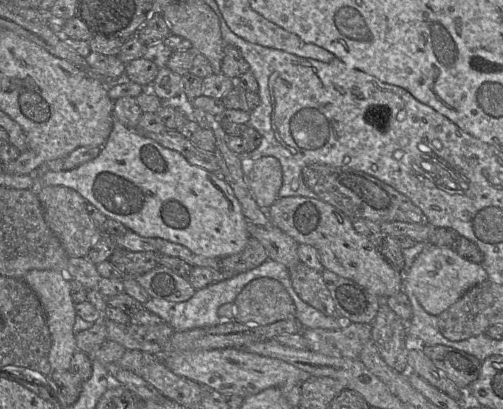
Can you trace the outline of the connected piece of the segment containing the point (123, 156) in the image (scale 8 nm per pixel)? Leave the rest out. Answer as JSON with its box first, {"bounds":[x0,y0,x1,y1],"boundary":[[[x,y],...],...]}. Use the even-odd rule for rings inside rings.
{"bounds":[33,119,251,259],"boundary":[[[114,119],[112,131],[107,141],[102,146],[101,152],[96,158],[71,170],[44,171],[40,174],[34,173],[33,176],[36,178],[36,188],[42,186],[65,186],[71,188],[77,191],[88,203],[94,205],[107,218],[119,221],[126,226],[128,230],[143,237],[161,238],[180,244],[197,255],[222,259],[241,252],[246,247],[248,240],[251,237],[247,228],[247,219],[243,215],[239,201],[233,194],[229,185],[219,174],[212,173],[204,168],[190,164],[179,152],[163,147],[151,138],[147,138],[143,134],[137,132],[135,129],[127,128],[116,119]]]}

